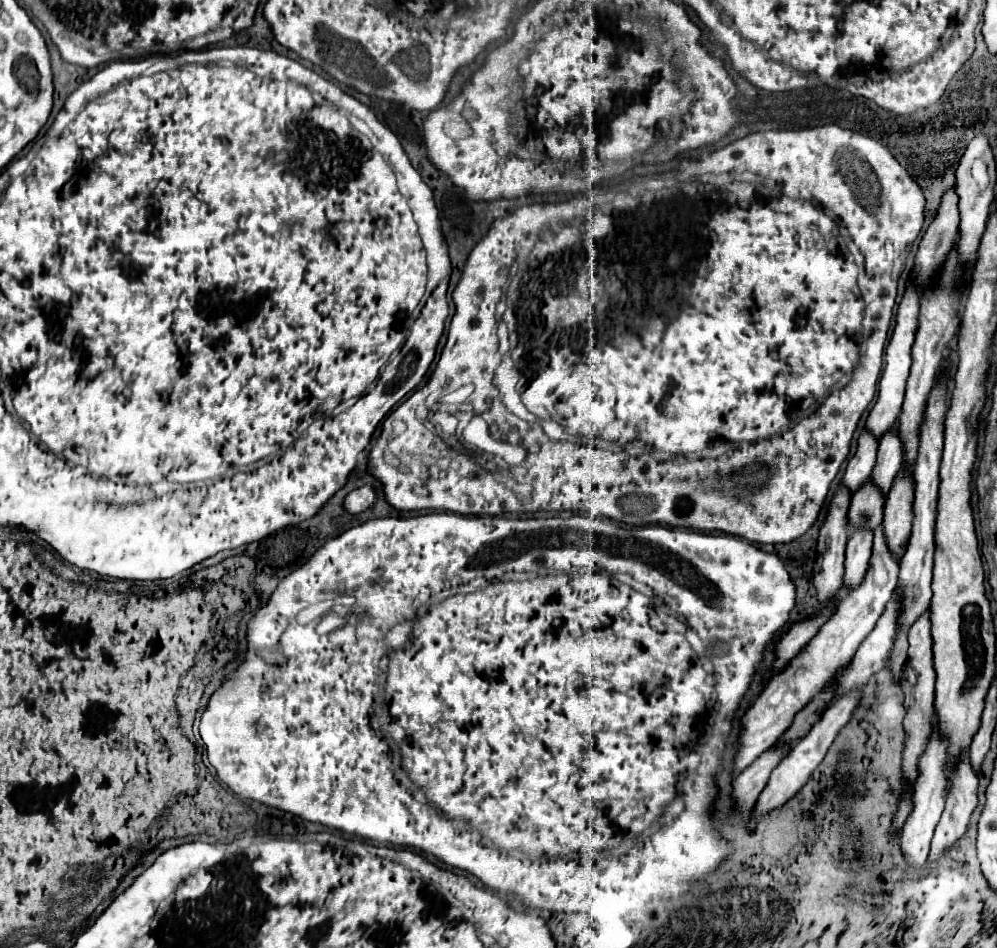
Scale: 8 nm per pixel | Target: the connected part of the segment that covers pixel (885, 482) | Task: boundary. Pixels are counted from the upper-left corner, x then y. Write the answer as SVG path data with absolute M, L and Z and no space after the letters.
M890 430L888 434L884 434L884 440L880 440L876 466L870 476L870 482L874 482L874 486L880 490L884 498L888 498L890 486L898 476L900 468L902 468L902 442L898 442L896 430Z

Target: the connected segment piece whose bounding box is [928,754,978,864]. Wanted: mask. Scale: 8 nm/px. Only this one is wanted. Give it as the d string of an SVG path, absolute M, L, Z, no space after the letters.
M964 754L964 760L960 762L960 766L956 766L956 772L950 776L950 780L952 784L946 796L946 808L932 838L928 858L928 862L932 864L946 856L948 850L966 834L970 816L978 806L978 778L968 764L968 754Z

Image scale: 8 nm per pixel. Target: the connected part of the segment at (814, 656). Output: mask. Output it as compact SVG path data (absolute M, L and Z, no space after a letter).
M882 526L878 530L874 530L874 550L872 550L872 558L870 558L870 570L866 572L866 578L862 580L862 586L858 586L858 590L854 590L854 594L846 594L842 598L842 602L838 604L836 612L828 618L828 622L820 628L820 632L804 646L804 650L794 656L790 660L790 664L776 674L768 686L762 690L762 694L758 696L758 700L754 702L754 706L746 712L746 716L742 718L742 732L740 732L740 750L736 752L736 774L740 774L750 762L754 762L754 758L758 758L758 754L762 754L762 750L768 750L770 746L774 746L778 742L778 738L792 726L794 716L806 708L816 694L820 694L826 686L826 682L830 682L830 678L834 678L848 662L850 658L854 658L854 652L858 650L858 646L862 644L862 640L870 634L870 630L874 630L878 616L882 616L886 604L892 598L892 592L898 584L898 562L892 558L886 542L884 542L884 534L882 534Z

